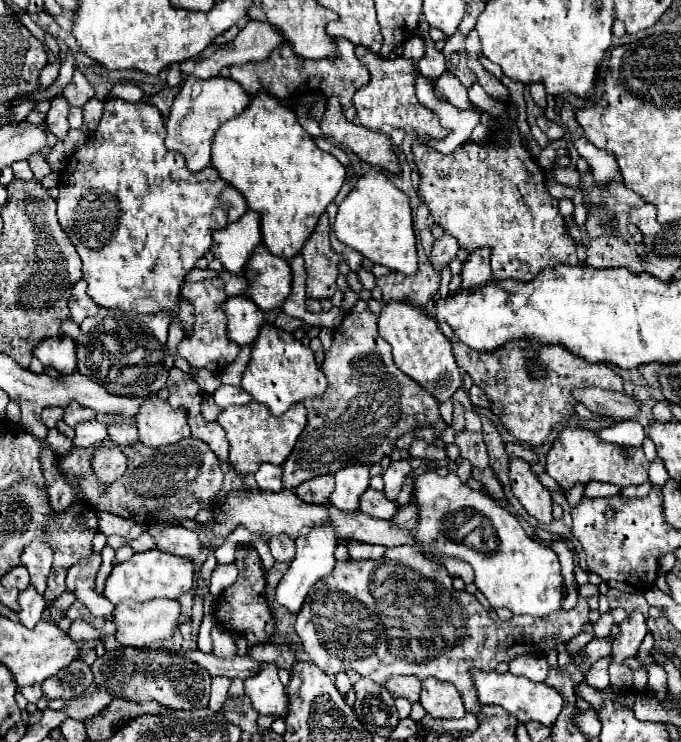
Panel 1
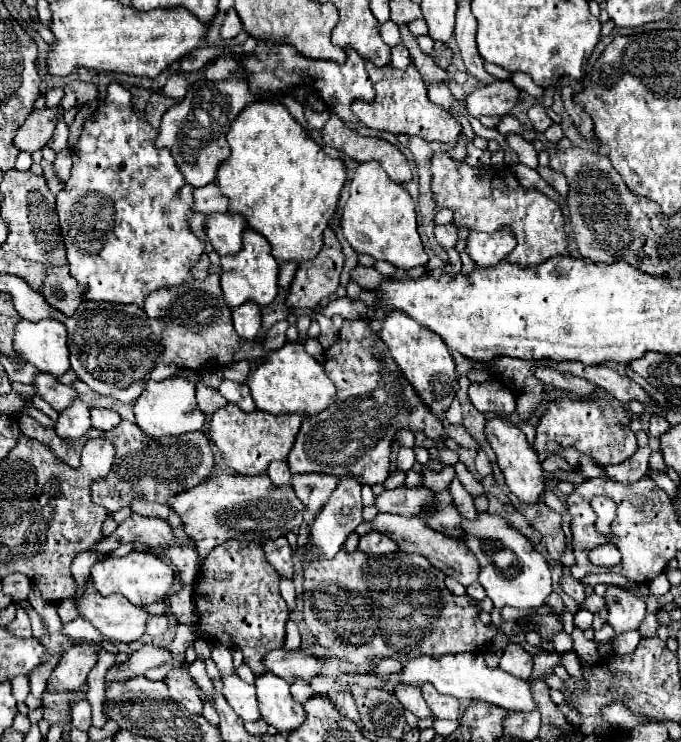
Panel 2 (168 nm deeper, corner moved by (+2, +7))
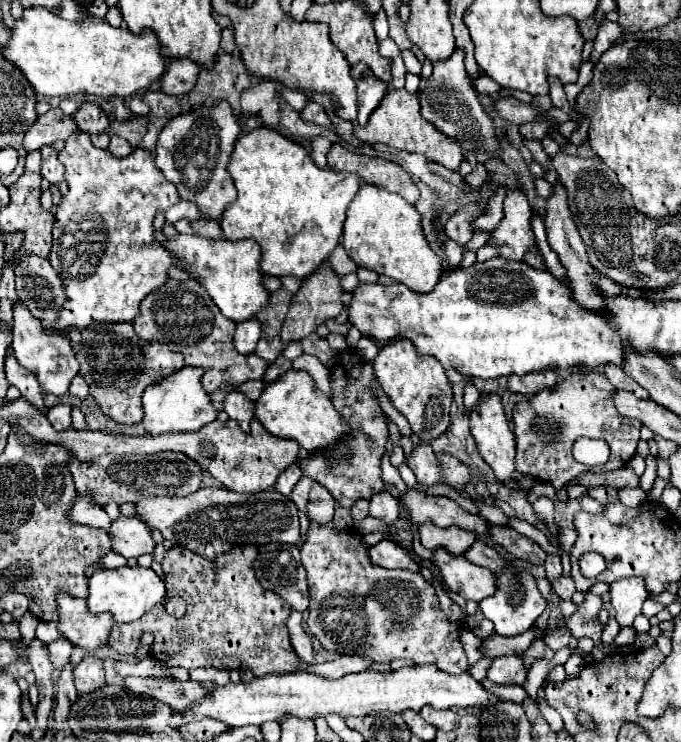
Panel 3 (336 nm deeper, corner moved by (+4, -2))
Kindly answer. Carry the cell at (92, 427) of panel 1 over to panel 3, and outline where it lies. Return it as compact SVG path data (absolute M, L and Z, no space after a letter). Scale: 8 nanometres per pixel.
M70 405L50 407L50 411L46 413L46 417L52 423L52 427L58 429L58 431L66 431L66 429L72 427L72 407Z

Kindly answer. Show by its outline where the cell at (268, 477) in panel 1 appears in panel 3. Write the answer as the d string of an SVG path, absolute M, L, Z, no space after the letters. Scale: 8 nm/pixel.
M294 463L294 465L290 465L288 469L284 469L284 471L282 471L282 475L278 477L278 481L276 481L274 489L276 489L276 491L280 491L282 495L290 495L292 487L298 483L298 479L300 479L300 477L302 477L302 471L300 471L300 467Z

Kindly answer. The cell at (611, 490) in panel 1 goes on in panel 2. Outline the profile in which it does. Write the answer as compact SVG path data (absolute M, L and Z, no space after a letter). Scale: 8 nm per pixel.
M638 448L632 458L628 458L622 464L616 466L608 466L604 468L608 478L622 482L622 484L634 484L640 478L646 476L646 468L648 468L648 456L650 456L650 448Z

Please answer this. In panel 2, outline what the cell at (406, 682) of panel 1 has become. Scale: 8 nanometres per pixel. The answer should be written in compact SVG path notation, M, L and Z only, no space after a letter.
M398 686L398 690L394 692L394 696L400 700L400 704L410 710L416 718L432 718L420 690L414 690L414 686Z

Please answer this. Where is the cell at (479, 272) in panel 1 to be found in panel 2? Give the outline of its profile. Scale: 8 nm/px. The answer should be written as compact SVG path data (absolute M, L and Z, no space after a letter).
M510 228L498 230L494 234L486 232L470 232L466 252L472 256L476 266L496 266L506 254L510 254L516 246L516 236Z

